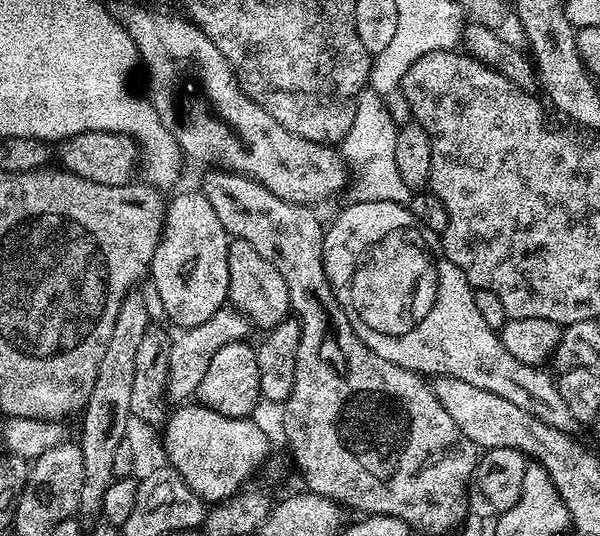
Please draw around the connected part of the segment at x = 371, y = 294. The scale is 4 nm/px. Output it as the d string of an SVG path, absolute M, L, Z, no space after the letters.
M370 200L368 202L352 201L349 204L345 211L341 210L335 219L327 225L324 232L324 268L326 269L326 277L336 292L336 300L342 305L342 309L346 313L346 317L350 321L350 325L357 337L374 353L378 353L378 357L382 357L402 369L415 371L417 375L425 377L439 377L442 375L458 377L469 385L478 385L478 389L486 389L486 393L498 393L498 397L506 397L506 401L510 401L513 405L519 405L521 409L534 413L534 417L546 421L546 425L554 425L554 429L571 432L574 424L570 417L570 409L566 409L566 401L562 401L562 393L558 393L556 379L553 376L548 376L547 370L526 365L522 361L518 361L518 357L506 353L506 345L502 345L499 334L493 327L486 325L486 320L483 319L482 313L478 313L478 305L474 305L474 288L468 284L468 279L462 273L462 269L458 269L458 265L454 265L454 261L450 261L446 257L441 236L420 223L403 203Z

